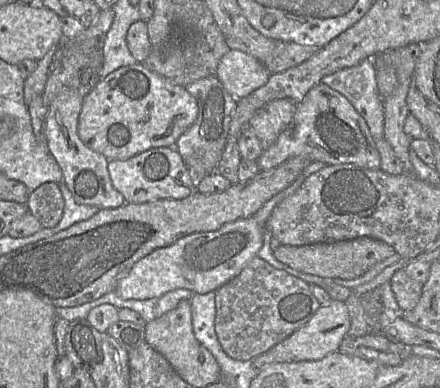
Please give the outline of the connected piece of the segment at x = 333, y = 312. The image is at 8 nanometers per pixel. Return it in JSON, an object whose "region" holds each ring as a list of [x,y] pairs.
{"region":[[[332,300],[328,305],[320,305],[313,317],[304,326],[251,361],[257,369],[261,370],[273,363],[320,360],[338,351],[349,328],[350,320],[345,302]]]}

